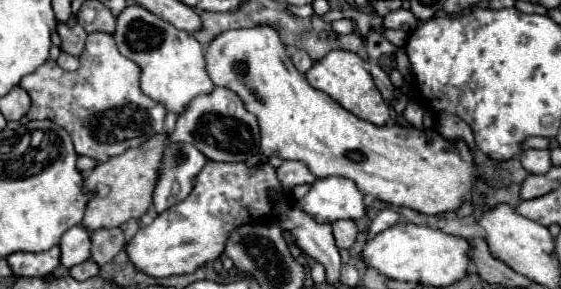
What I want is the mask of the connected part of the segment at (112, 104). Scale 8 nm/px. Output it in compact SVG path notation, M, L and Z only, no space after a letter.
M89 33L79 61L81 67L69 73L49 59L35 73L21 79L19 85L33 101L27 113L29 119L49 119L57 123L69 131L79 155L93 157L99 163L163 131L167 109L141 91L141 67L117 51L111 33Z

